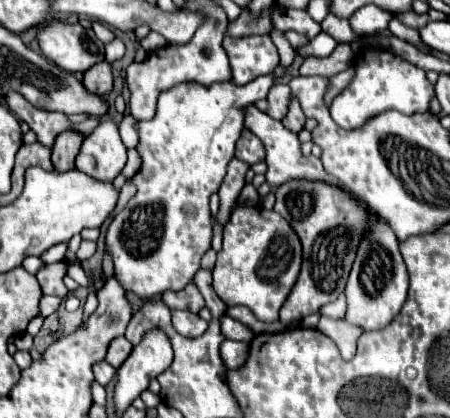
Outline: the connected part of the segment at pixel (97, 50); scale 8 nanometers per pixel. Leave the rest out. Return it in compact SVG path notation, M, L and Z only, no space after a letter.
M56 21L38 33L38 43L40 43L42 55L46 55L50 61L54 61L60 69L68 73L84 73L86 69L94 67L96 63L102 63L104 59L104 43L96 39L92 29L84 29L78 23L68 25L68 23Z

